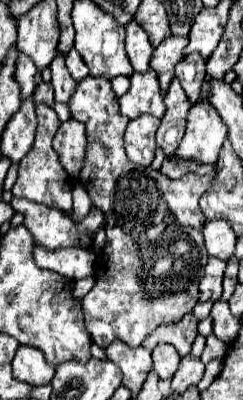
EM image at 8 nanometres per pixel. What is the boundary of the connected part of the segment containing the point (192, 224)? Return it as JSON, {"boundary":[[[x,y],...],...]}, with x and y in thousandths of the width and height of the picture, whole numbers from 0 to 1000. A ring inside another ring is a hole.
{"boundary":[[[346,193],[288,248],[288,278],[313,303],[354,313],[362,348],[354,393],[321,453],[370,488],[379,508],[436,538],[436,618],[403,643],[412,678],[395,688],[395,713],[337,748],[354,823],[370,828],[387,858],[420,873],[444,868],[469,848],[494,848],[535,868],[568,868],[642,818],[749,798],[815,758],[815,708],[831,703],[840,668],[856,658],[815,503],[831,483],[848,483],[848,468],[881,448],[889,428],[840,443],[807,433],[765,433],[741,448],[700,448],[658,428],[634,428],[617,418],[560,418],[551,408],[535,408],[510,378],[510,328],[535,298],[486,283],[486,243],[469,238],[444,193]],[[716,603],[749,603],[741,643],[700,628],[700,613]]]}

